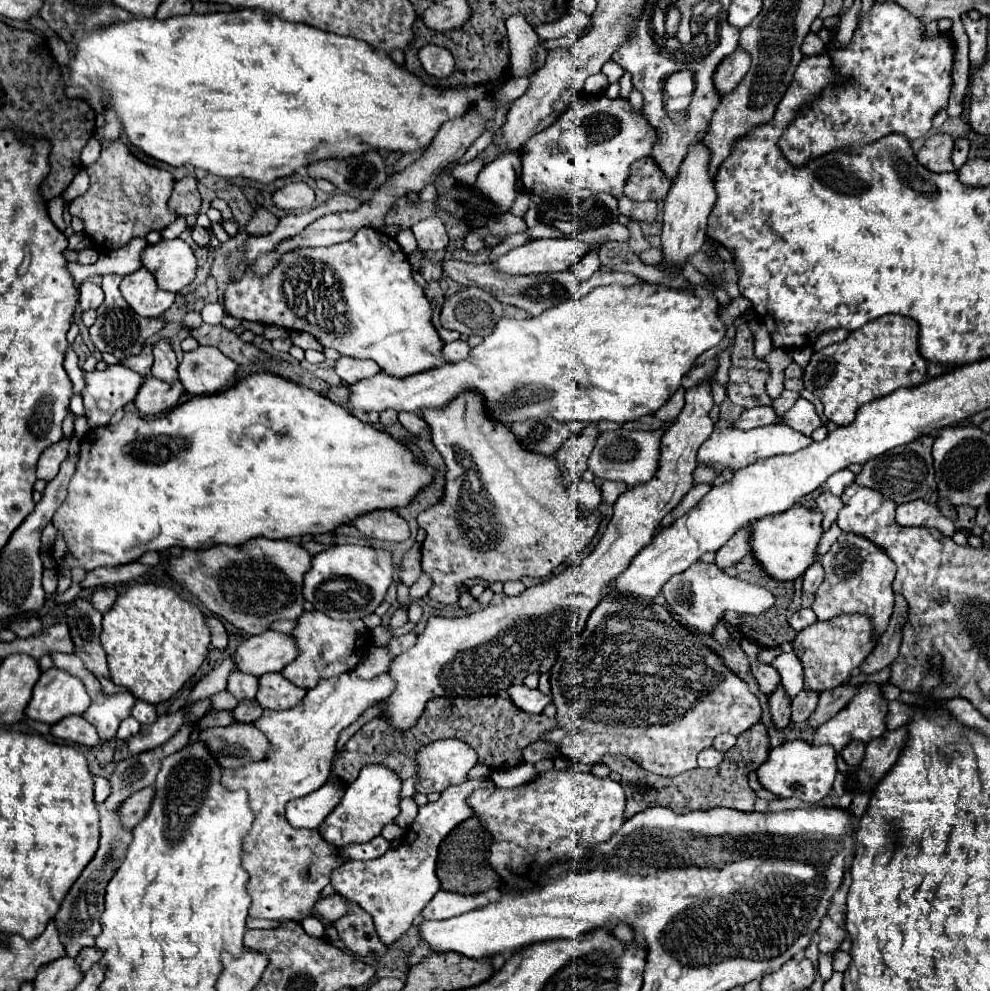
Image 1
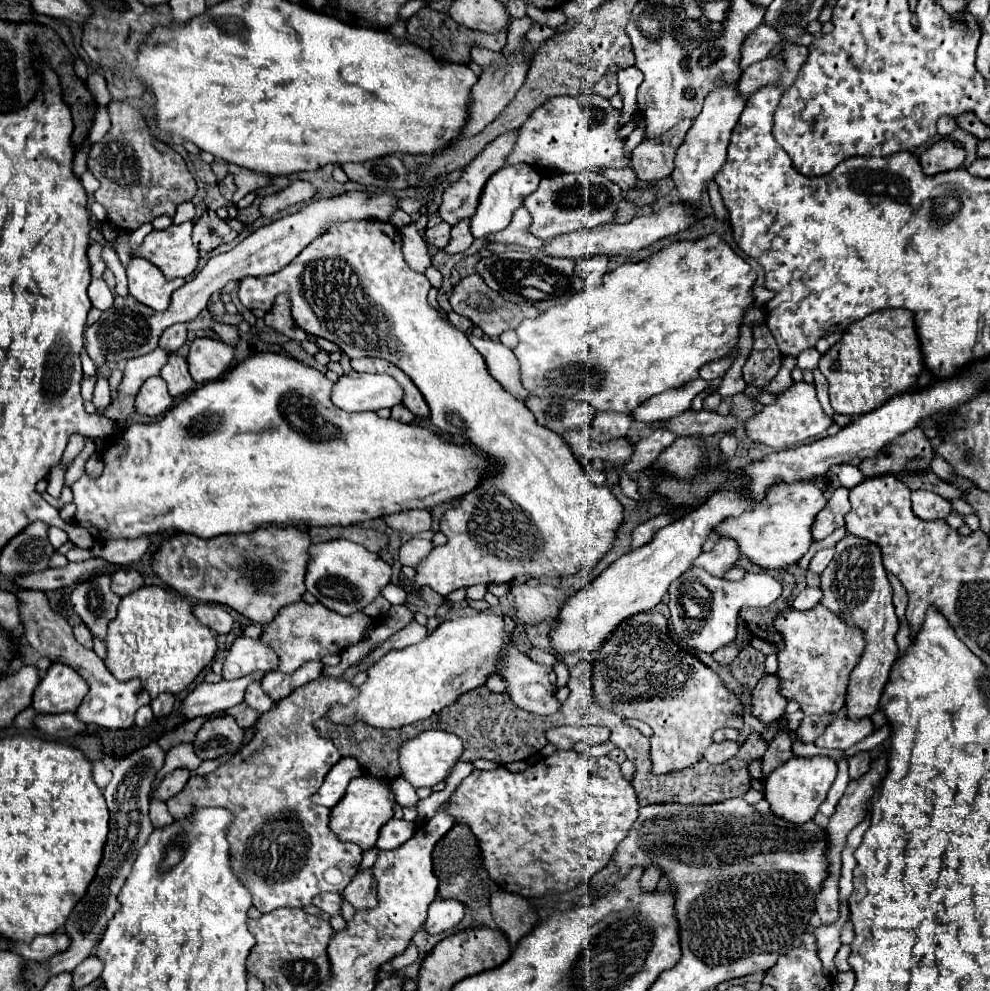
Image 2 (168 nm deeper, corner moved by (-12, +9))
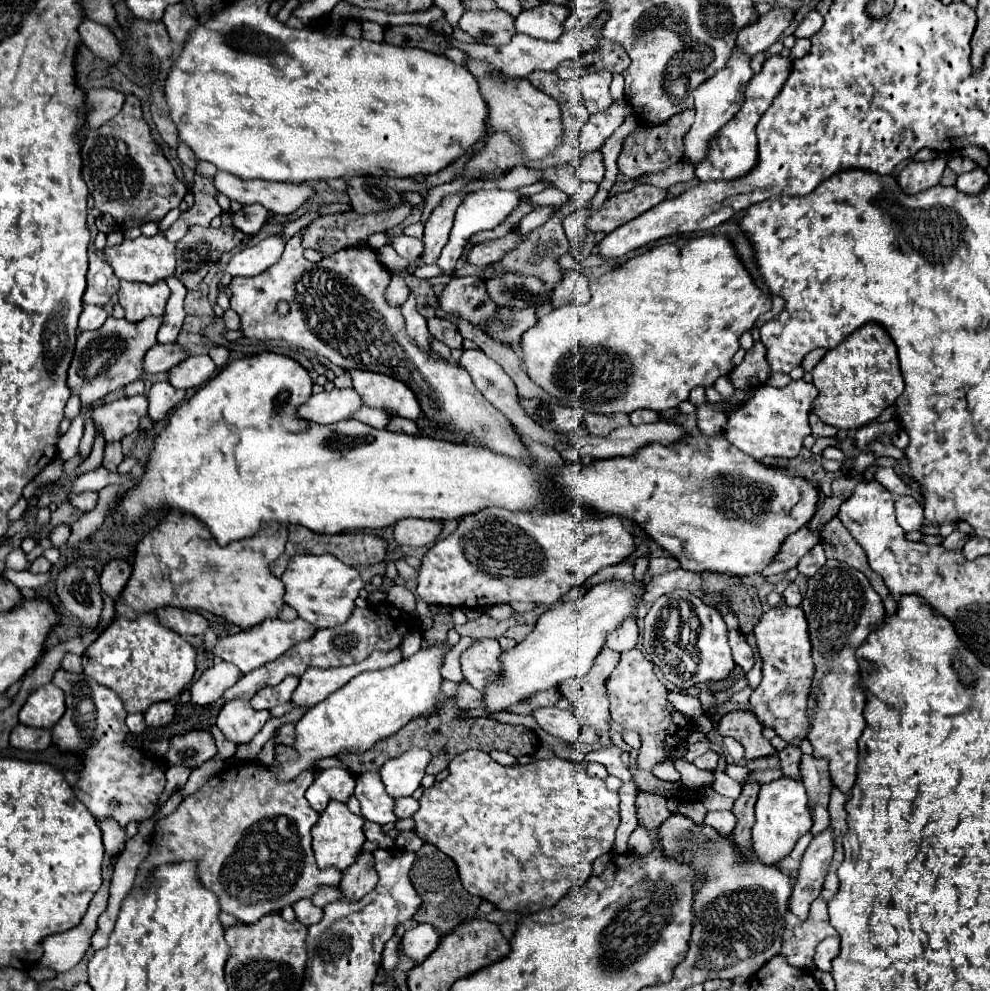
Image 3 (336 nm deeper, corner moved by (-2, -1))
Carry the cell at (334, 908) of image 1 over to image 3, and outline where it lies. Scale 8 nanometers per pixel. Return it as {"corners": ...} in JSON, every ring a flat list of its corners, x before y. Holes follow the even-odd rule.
{"corners":[[302,899,302,901,294,903,292,909,296,913,296,919,306,927,310,927,310,925,314,925,314,923,318,923,322,919,322,909,316,907,310,899]]}

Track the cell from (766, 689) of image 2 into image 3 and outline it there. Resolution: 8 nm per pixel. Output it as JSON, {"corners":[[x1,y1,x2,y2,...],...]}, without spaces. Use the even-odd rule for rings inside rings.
{"corners":[[748,711,728,713,720,721,718,731,720,735,734,737,746,749,746,755,744,755,746,759,758,759,758,757,768,757,776,753,770,741,762,737,762,723,754,717,754,713,748,713]]}

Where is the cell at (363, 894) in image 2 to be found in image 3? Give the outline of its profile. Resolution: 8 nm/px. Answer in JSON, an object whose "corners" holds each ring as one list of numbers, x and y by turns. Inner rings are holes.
{"corners":[[360,851,356,861,342,871,342,881,340,881,340,889,344,893,344,897,348,899,362,899,366,893,370,893,376,887,378,875,374,869,374,855,368,851]]}

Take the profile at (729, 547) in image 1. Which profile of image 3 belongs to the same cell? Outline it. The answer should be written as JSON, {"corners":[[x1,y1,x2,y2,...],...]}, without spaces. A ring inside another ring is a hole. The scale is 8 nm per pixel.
{"corners":[[674,569,674,571,668,571,664,575,650,579,650,583,646,585,646,593,642,593,642,603,652,603,658,597,662,597,674,589,686,589,690,593,698,593,700,585,702,585,702,579,698,573]]}

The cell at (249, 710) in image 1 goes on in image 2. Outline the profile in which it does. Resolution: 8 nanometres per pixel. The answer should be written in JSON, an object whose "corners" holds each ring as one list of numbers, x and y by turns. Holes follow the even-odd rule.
{"corners":[[240,703,240,705,236,705,236,707,230,707,230,709,226,711,226,715,236,717,236,721,240,723,240,727,248,727,248,729,250,729,250,727,258,721,258,717,260,717,260,713,254,711,252,707,248,707,246,703]]}

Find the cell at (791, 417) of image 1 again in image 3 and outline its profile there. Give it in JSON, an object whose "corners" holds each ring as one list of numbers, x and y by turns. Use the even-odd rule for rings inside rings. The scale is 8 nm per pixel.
{"corners":[[790,381,786,387,774,389,764,385,756,389,754,397,746,401,738,411,732,411,728,417,726,439,738,447,742,453,764,459,764,457,796,457,802,449,802,441,810,435,808,409,816,397,816,389,806,381]]}

